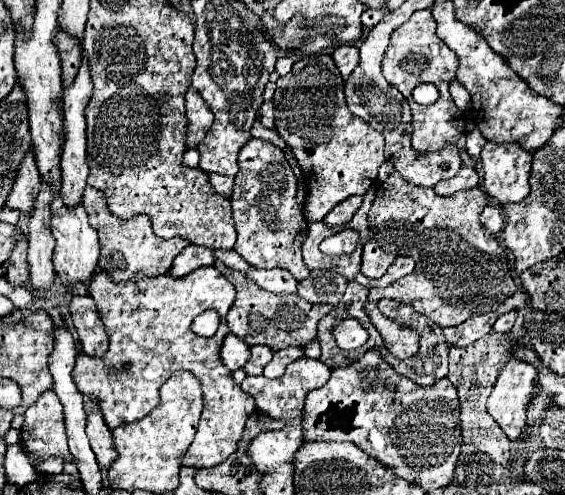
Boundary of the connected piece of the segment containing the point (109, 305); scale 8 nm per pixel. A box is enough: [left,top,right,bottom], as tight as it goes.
[74,267,256,467]

